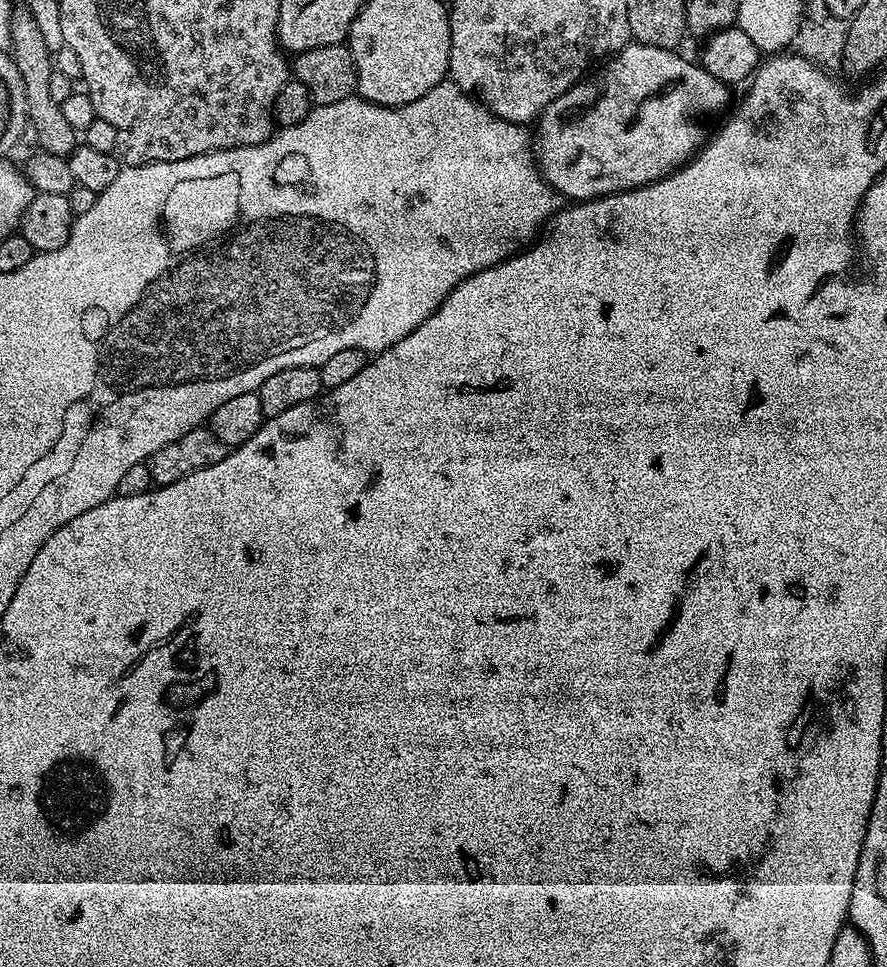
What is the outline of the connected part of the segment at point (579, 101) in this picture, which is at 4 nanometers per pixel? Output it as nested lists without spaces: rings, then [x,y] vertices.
[[[630,42],[624,47],[623,50],[621,50],[621,52],[615,53],[615,55],[613,55],[611,59],[609,59],[607,63],[603,65],[603,67],[605,66],[605,68],[602,69],[601,72],[593,71],[591,75],[589,75],[587,78],[581,80],[580,83],[575,84],[574,87],[569,90],[569,92],[567,92],[566,94],[562,94],[554,102],[550,102],[550,106],[546,106],[546,110],[541,114],[540,119],[538,121],[538,127],[540,127],[540,137],[538,135],[535,137],[534,151],[536,153],[536,159],[540,166],[540,175],[544,177],[544,180],[547,182],[547,184],[549,184],[549,186],[551,186],[557,194],[564,198],[567,198],[567,196],[569,196],[567,198],[569,201],[579,202],[581,200],[597,200],[599,196],[609,196],[610,194],[614,194],[615,192],[625,192],[626,190],[630,190],[631,188],[641,188],[642,186],[646,186],[647,184],[655,184],[656,181],[661,180],[662,178],[666,178],[672,172],[677,172],[678,169],[682,167],[682,165],[687,164],[688,161],[691,160],[692,157],[700,151],[702,145],[705,143],[706,140],[706,132],[704,136],[704,123],[706,123],[707,120],[711,118],[711,116],[718,115],[719,112],[727,106],[728,92],[730,92],[730,88],[729,85],[723,84],[722,82],[718,82],[717,80],[715,80],[713,76],[706,71],[706,69],[700,67],[699,63],[692,61],[691,64],[690,61],[683,60],[683,58],[679,56],[680,54],[681,53],[679,51],[670,48],[659,48],[658,46],[646,46],[645,44],[637,44],[635,42]]]

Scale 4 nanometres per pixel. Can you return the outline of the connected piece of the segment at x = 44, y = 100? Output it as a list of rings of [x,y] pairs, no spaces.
[[[18,6],[13,9],[10,22],[10,55],[18,66],[18,72],[22,78],[24,93],[28,106],[29,127],[34,130],[37,147],[51,155],[67,157],[78,144],[78,133],[70,126],[62,115],[60,104],[54,101],[50,93],[50,78],[52,77],[53,57],[46,46],[42,32],[38,28],[38,22],[29,12],[27,7]]]

